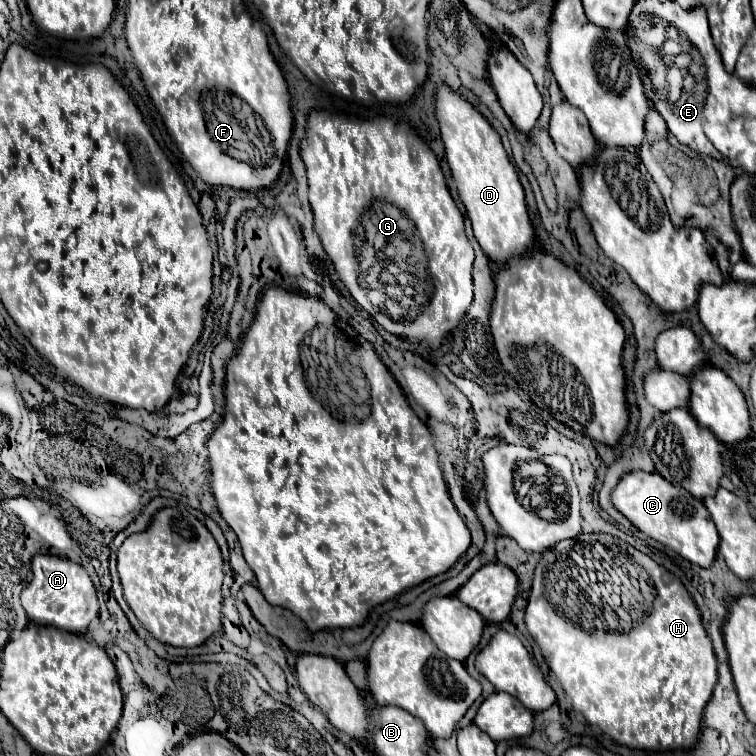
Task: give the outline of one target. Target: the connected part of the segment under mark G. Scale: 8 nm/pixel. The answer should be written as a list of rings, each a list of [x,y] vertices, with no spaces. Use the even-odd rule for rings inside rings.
[[[313,110],[301,142],[301,160],[309,178],[309,202],[315,216],[313,228],[355,302],[363,308],[363,296],[367,296],[375,308],[391,312],[395,320],[407,316],[407,338],[425,340],[431,348],[439,348],[443,336],[459,324],[473,302],[473,248],[465,236],[463,216],[449,194],[431,146],[409,122],[385,116],[361,120],[327,110]],[[403,296],[407,296],[407,312],[399,306],[403,304]]]

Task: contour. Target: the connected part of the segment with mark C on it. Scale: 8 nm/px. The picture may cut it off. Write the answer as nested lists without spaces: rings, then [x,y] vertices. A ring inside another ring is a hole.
[[[637,470],[637,472],[629,472],[627,476],[623,476],[623,480],[619,480],[619,484],[611,494],[611,500],[615,508],[627,520],[631,520],[643,534],[671,548],[681,558],[703,568],[709,568],[713,564],[717,556],[717,544],[719,544],[717,528],[713,520],[709,520],[711,516],[703,506],[703,502],[691,496],[687,490],[669,484],[657,472]]]

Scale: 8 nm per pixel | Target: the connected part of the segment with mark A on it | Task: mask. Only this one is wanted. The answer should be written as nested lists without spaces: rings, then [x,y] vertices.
[[[37,554],[31,562],[31,570],[33,580],[21,592],[21,604],[27,616],[43,626],[55,626],[73,634],[83,634],[89,622],[99,614],[97,592],[85,568],[59,556]]]

